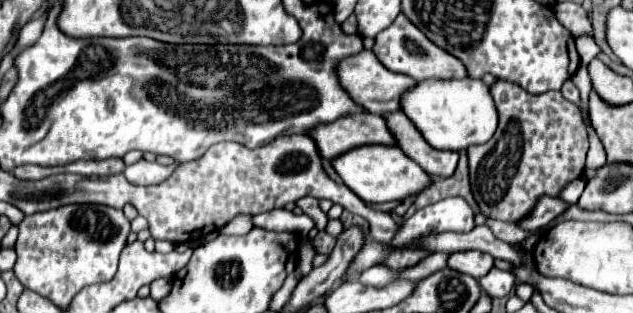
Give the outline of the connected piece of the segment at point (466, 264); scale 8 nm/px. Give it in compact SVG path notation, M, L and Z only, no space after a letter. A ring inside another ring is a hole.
M459 251L459 253L451 253L451 261L449 261L449 267L455 269L455 271L461 271L465 275L471 275L475 279L481 279L485 277L495 265L495 259L487 253L481 253L481 251Z

